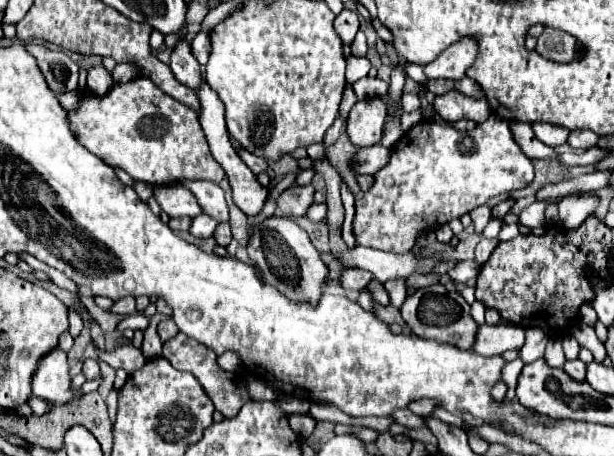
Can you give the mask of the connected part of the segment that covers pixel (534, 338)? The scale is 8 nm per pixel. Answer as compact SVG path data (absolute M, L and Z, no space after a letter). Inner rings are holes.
M526 328L526 342L524 342L524 346L520 348L520 356L518 356L518 358L522 358L526 364L538 360L538 358L544 356L546 344L548 344L548 336L546 336L542 330Z

